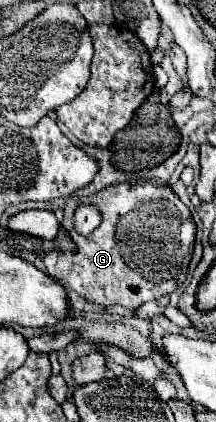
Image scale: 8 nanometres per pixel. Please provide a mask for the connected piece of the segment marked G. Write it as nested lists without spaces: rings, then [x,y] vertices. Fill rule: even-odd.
[[[158,179],[124,181],[90,195],[86,201],[100,207],[102,223],[88,237],[76,233],[66,199],[62,229],[74,239],[78,251],[50,251],[44,255],[46,271],[58,277],[66,289],[102,307],[122,305],[136,311],[142,303],[170,295],[184,283],[194,251],[196,225],[188,207],[168,185]]]

